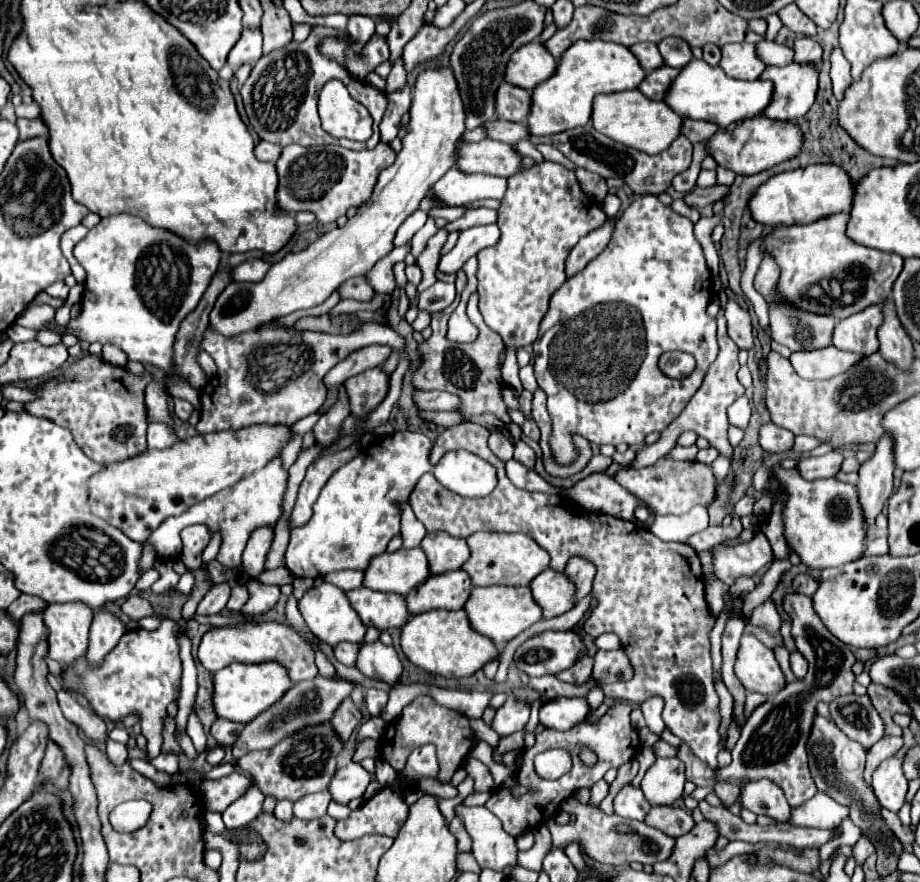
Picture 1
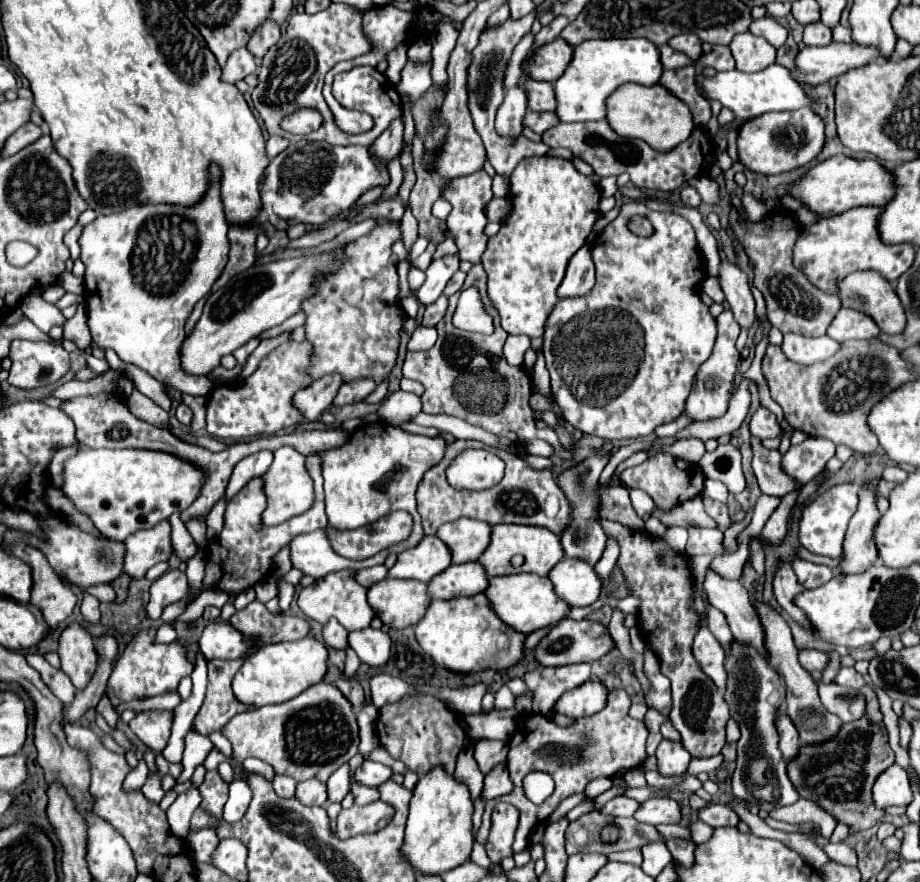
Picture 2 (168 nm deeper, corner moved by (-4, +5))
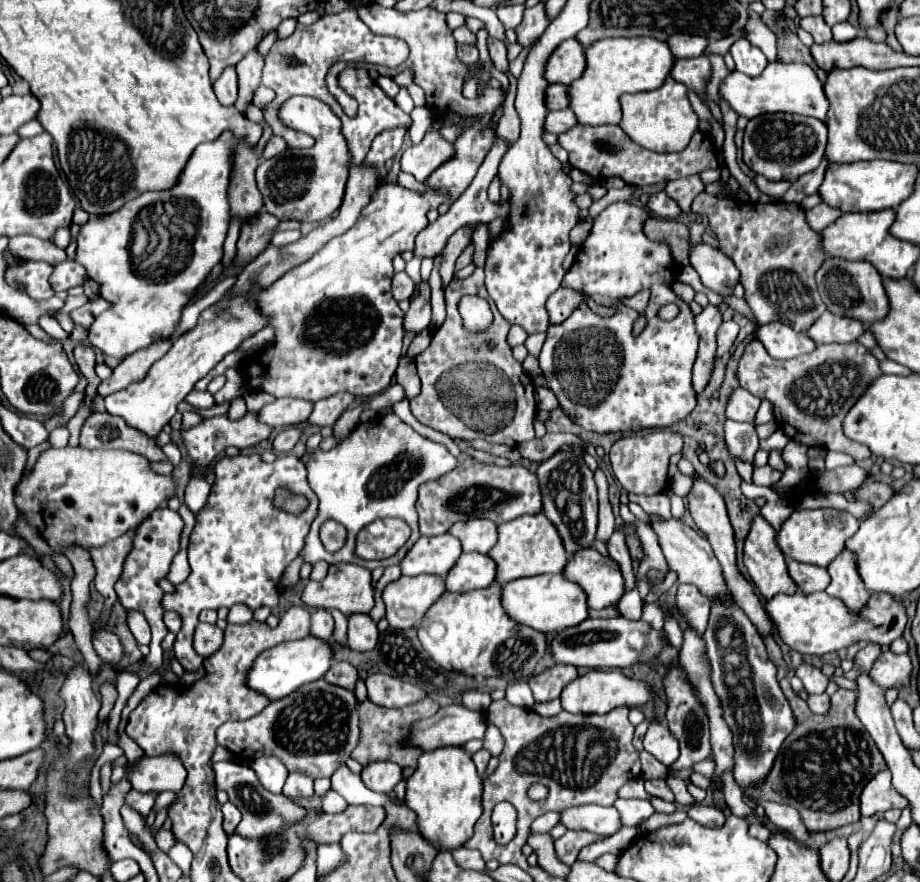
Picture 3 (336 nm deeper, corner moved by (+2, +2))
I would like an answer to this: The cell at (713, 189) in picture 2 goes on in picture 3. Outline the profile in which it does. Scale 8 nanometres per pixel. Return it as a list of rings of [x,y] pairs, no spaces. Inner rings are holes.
[[[701,192],[695,196],[691,210],[699,216],[707,216],[711,230],[715,232],[715,238],[719,242],[719,250],[727,254],[737,270],[741,272],[739,282],[745,288],[745,302],[751,308],[755,320],[759,324],[769,324],[771,320],[781,320],[797,332],[805,332],[823,312],[825,304],[817,292],[815,286],[815,272],[825,260],[821,234],[809,228],[805,222],[805,210],[799,204],[787,204],[787,202],[739,202],[729,198],[717,198],[707,192]]]

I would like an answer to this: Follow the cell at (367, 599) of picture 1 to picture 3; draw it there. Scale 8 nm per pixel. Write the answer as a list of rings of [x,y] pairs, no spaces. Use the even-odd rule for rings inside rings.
[[[401,576],[399,580],[387,584],[383,600],[387,606],[387,620],[391,628],[413,628],[421,624],[421,618],[431,608],[433,602],[445,592],[443,576]]]

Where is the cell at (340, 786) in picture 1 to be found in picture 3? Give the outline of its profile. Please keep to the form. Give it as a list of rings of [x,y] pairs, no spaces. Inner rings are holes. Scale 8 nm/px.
[[[373,762],[363,768],[361,778],[373,792],[387,794],[403,780],[403,770],[395,762]]]

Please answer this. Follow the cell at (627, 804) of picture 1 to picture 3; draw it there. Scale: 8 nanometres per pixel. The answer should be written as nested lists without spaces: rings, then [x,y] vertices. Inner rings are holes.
[[[581,804],[561,812],[561,824],[567,830],[593,832],[599,836],[609,836],[621,828],[621,820],[613,806],[599,804]]]

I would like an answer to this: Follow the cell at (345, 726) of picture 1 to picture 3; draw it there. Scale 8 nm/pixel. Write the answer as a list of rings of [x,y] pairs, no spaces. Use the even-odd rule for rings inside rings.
[[[335,662],[323,678],[327,682],[331,682],[331,684],[337,684],[337,686],[353,690],[355,682],[357,682],[357,670],[349,662]]]

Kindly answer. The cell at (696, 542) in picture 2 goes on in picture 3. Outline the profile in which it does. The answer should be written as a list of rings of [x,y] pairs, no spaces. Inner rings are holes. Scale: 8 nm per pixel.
[[[667,486],[665,488],[665,496],[669,498],[669,502],[671,502],[671,514],[675,516],[675,518],[681,518],[683,516],[683,512],[685,512],[685,502],[683,502],[683,498],[681,496],[677,496],[675,492],[673,492],[673,488],[671,486]]]

